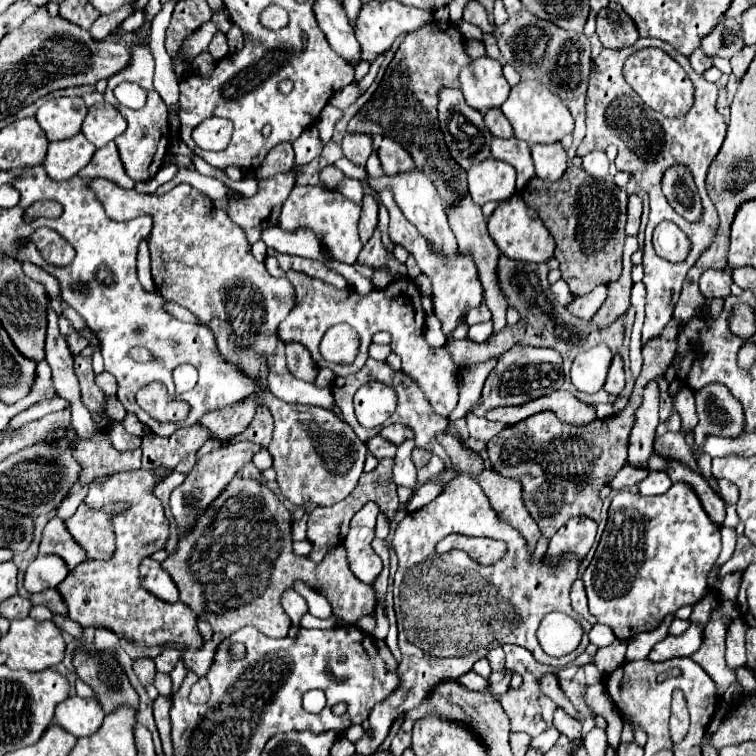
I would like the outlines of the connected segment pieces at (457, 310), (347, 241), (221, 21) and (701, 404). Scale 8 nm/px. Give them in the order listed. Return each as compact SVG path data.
M390 187L382 189L380 197L382 197L382 203L390 211L390 229L388 229L388 233L390 233L392 243L406 247L414 255L414 259L416 259L418 267L422 269L422 273L426 273L432 279L432 287L434 287L434 293L432 293L434 315L442 323L442 331L446 335L450 335L450 331L454 331L466 319L466 313L472 307L478 307L482 303L482 285L480 285L478 275L476 275L476 265L472 263L472 259L468 255L462 255L462 253L456 259L450 259L450 263L440 263L440 259L436 259L434 253L430 251L426 239L418 233L418 229L404 217L400 207L396 205L392 189Z
M306 185L306 187L292 189L290 197L282 205L278 225L286 231L308 227L316 234L322 247L332 253L332 257L346 261L346 263L354 263L360 249L362 249L362 241L358 235L360 214L361 208L354 201L346 199L340 191L316 187L316 185Z
M222 7L220 11L216 11L214 15L212 15L212 19L210 19L214 25L218 25L218 29L222 31L222 33L228 33L228 29L230 29L230 15L228 15L228 11L226 11L226 7Z
M710 383L698 391L696 395L696 445L704 439L704 435L718 435L736 439L744 435L744 409L738 399L728 391L728 387L720 383Z

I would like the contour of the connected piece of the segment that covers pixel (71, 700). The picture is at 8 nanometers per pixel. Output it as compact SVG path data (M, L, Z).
M78 695L64 699L54 711L54 721L74 737L92 735L100 729L104 717L106 715L96 699L84 699Z

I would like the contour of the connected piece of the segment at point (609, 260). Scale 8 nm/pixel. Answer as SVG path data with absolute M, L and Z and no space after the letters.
M568 167L562 179L554 183L540 177L530 179L520 195L554 237L554 257L560 261L562 279L576 295L586 295L594 287L620 277L628 195L626 189L612 183L612 177L592 179L582 167Z

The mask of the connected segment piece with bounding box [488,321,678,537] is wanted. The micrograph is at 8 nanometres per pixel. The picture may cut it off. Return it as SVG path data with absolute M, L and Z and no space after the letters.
M670 321L662 335L642 349L642 371L636 379L626 409L622 409L617 415L598 419L586 427L578 427L560 421L552 411L540 411L516 425L504 427L496 437L488 441L492 467L502 475L522 481L524 503L528 505L530 515L540 525L542 535L552 537L568 519L578 515L588 515L600 521L600 489L608 485L608 481L612 481L616 473L628 463L628 435L632 431L632 419L640 403L642 389L650 379L660 377L664 369L668 369L668 363L674 359L676 337L676 321Z

